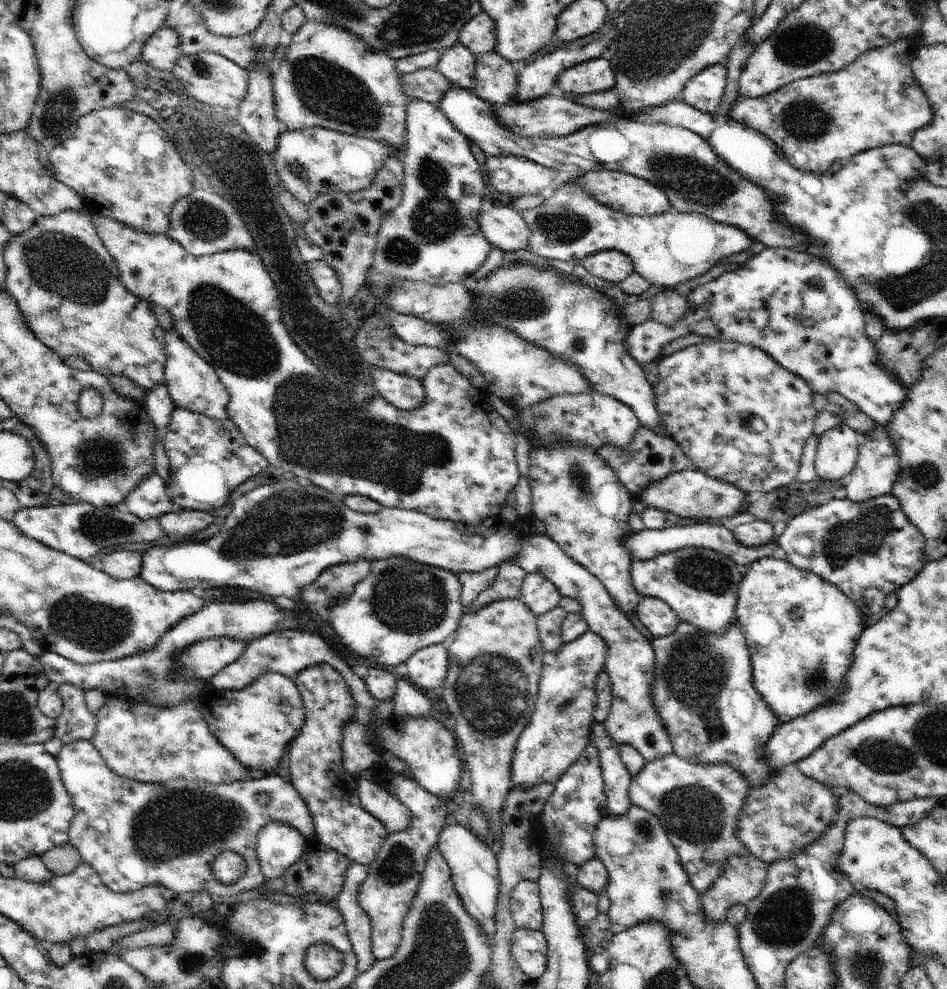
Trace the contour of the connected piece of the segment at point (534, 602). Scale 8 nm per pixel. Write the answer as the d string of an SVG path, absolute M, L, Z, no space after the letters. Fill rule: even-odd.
M528 573L523 579L519 600L538 617L558 607L561 595L556 586L542 574Z

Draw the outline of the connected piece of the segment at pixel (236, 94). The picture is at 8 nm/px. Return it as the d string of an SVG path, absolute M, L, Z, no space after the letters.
M205 51L181 57L172 70L182 88L198 103L220 110L237 107L246 97L249 77L247 70L231 62L223 55Z

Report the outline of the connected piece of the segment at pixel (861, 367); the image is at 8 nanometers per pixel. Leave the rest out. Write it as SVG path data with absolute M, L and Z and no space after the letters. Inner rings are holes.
M766 247L748 263L722 274L709 284L697 287L686 300L685 316L675 326L666 327L647 319L630 328L623 346L635 362L646 366L669 343L688 334L698 334L716 341L735 341L760 348L785 370L804 378L815 394L828 396L837 393L880 425L888 424L896 410L907 400L909 388L880 365L876 346L865 334L865 310L854 290L832 264L818 259L806 248Z

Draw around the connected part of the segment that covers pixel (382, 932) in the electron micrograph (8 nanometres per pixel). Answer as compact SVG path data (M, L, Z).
M382 763L372 766L375 771L373 783L394 796L408 808L411 824L405 831L392 833L386 838L376 859L369 865L368 877L360 886L358 903L371 921L371 948L376 959L390 959L401 942L403 923L416 899L428 856L437 846L440 834L445 830L450 805L429 794L406 773L392 773Z

